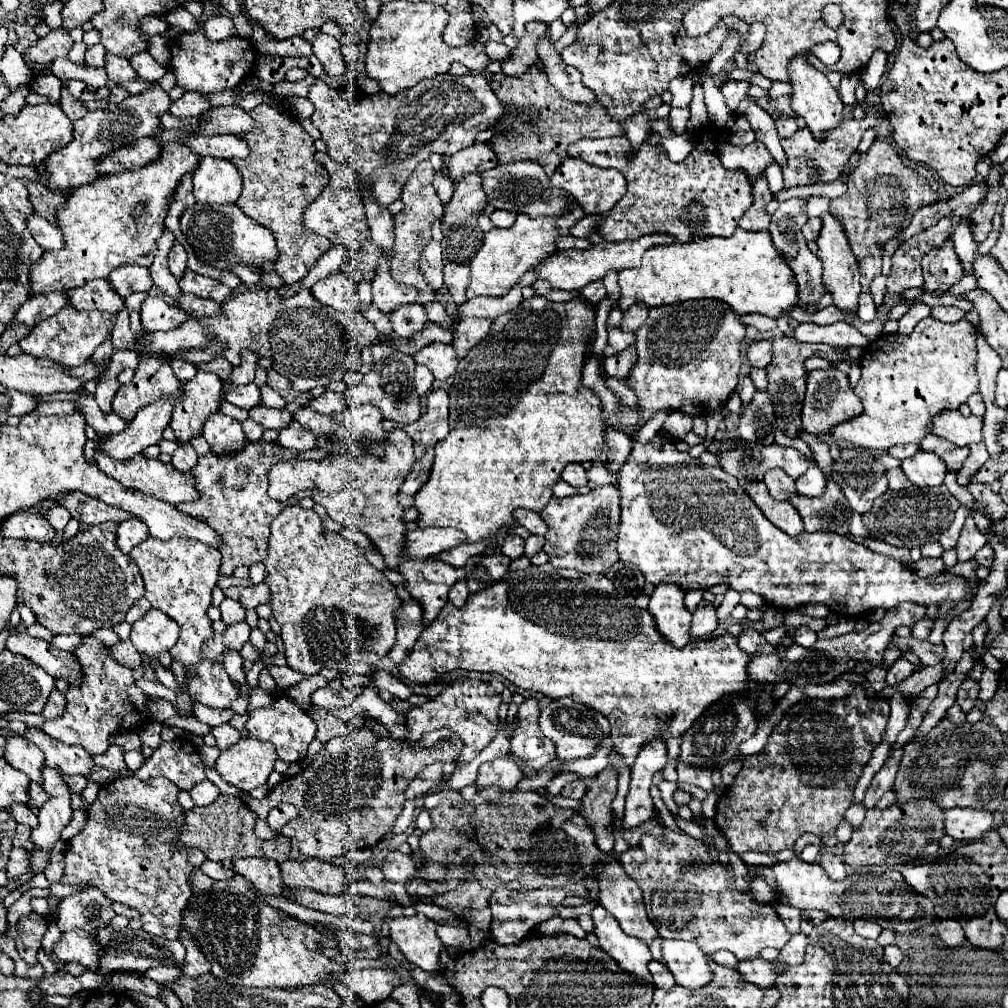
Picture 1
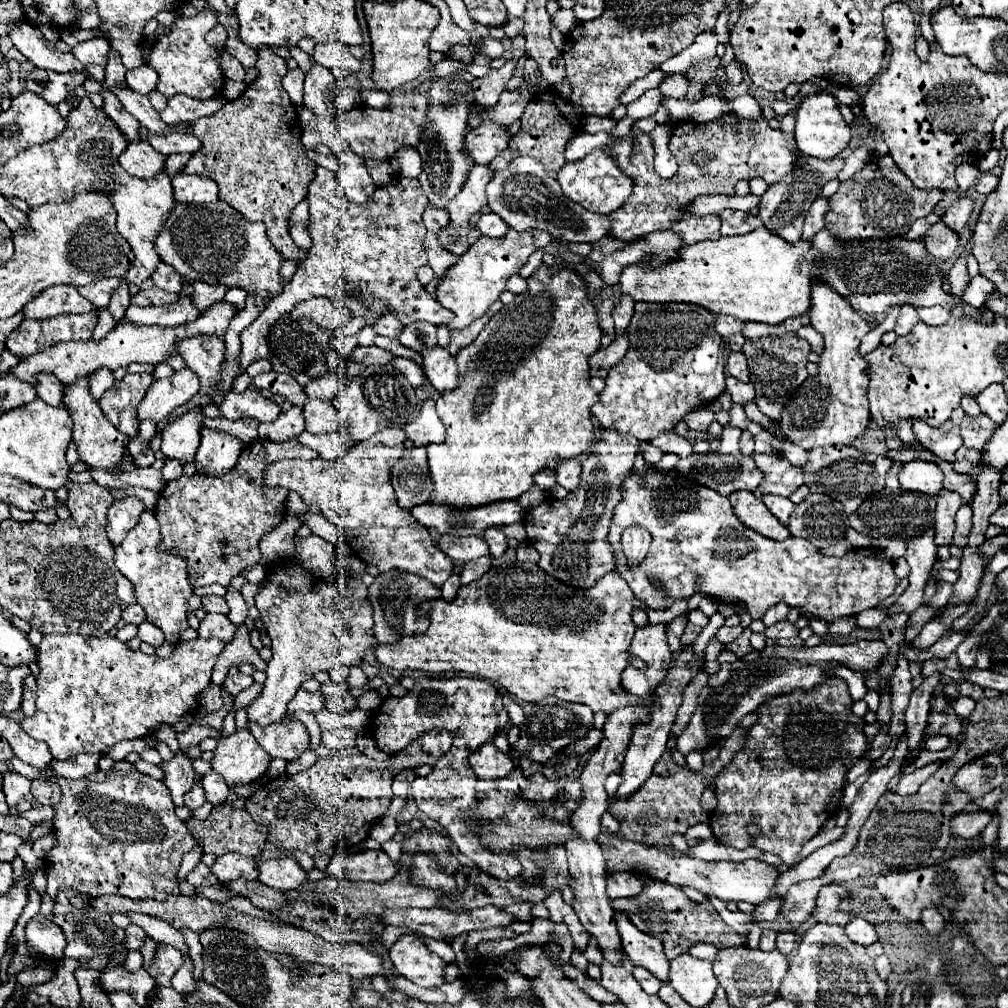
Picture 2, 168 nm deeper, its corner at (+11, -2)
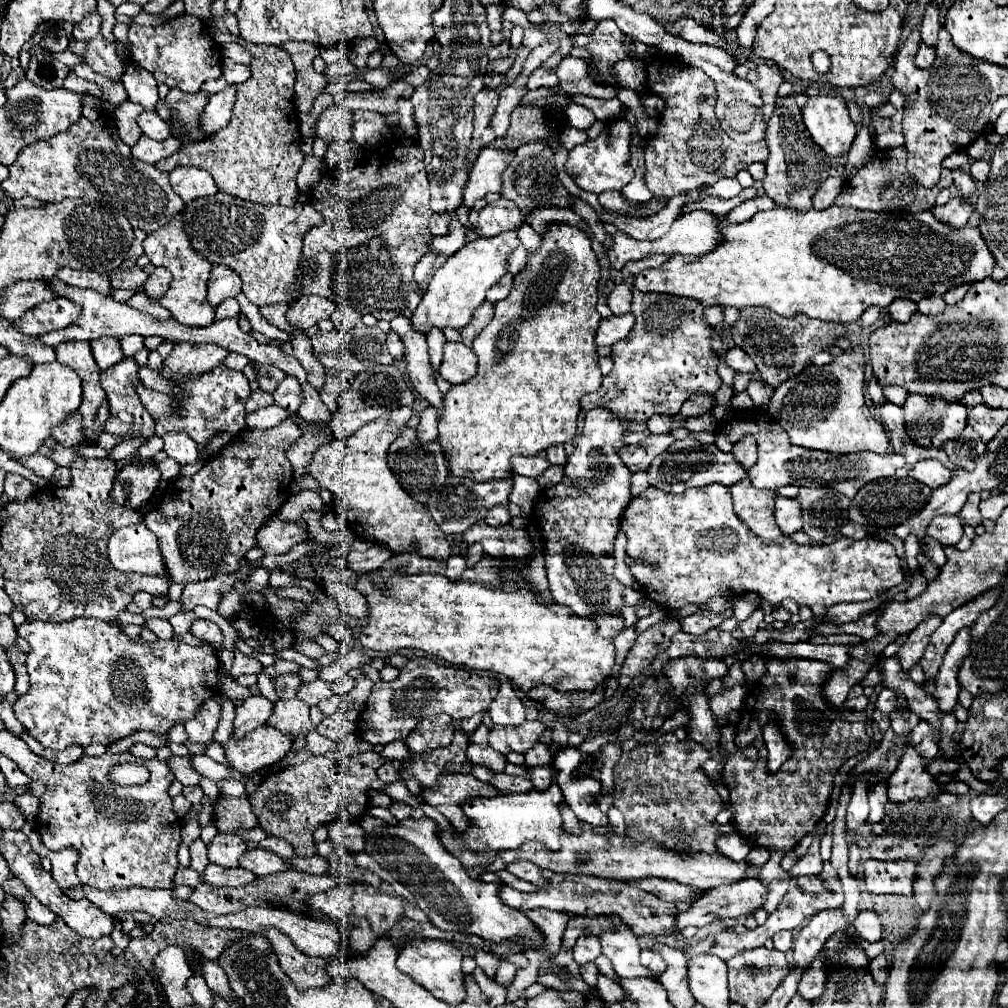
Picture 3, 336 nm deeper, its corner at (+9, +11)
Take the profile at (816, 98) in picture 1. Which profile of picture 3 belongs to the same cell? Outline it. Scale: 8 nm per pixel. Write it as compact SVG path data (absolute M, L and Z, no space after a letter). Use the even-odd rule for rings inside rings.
M812 96L802 108L802 116L810 136L828 156L846 156L850 152L858 128L850 120L842 98Z

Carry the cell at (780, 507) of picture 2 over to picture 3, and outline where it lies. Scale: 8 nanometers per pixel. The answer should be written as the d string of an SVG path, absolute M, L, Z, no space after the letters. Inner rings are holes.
M776 498L776 508L774 508L774 518L782 534L794 534L802 530L802 512L798 506L796 498Z

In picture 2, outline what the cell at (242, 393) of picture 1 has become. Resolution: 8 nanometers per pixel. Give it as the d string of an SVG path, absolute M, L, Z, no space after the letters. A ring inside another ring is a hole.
M192 337L180 343L180 357L188 363L188 367L200 377L200 391L212 397L218 405L224 401L228 391L218 389L222 379L222 363L226 359L226 345L222 339L212 337Z

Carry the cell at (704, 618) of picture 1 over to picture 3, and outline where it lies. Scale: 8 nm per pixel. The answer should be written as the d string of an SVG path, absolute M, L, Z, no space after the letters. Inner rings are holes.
M698 610L696 614L682 618L680 626L688 634L706 634L708 630L718 628L724 620L726 620L724 614L716 614L716 612L708 612L708 610Z

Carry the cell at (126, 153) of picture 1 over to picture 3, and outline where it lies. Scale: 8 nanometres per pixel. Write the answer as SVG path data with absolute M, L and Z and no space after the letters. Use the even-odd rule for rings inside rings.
M142 136L136 142L136 146L132 148L132 154L134 154L134 158L138 158L142 162L156 164L162 158L172 156L178 148L180 148L180 142L176 138L172 138L172 136L166 138L166 140L162 140L162 142L156 142L156 140L150 140L150 138Z

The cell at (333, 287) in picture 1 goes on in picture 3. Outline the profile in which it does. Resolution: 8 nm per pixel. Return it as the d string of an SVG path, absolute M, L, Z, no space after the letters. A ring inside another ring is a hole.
M302 296L294 306L290 306L290 310L286 312L286 320L294 328L308 330L310 326L316 326L320 320L330 318L334 310L336 310L336 304L326 298Z

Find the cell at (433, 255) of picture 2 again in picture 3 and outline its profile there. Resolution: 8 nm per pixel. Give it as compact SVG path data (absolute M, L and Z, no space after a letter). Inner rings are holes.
M434 214L430 218L430 232L434 236L444 236L448 232L450 226L450 216L448 214Z

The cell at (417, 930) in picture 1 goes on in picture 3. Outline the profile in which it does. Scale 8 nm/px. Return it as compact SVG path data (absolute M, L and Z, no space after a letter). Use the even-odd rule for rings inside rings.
M416 940L416 942L410 942L410 944L402 946L402 950L398 954L398 960L396 960L396 966L398 966L398 970L410 974L420 986L430 990L434 994L434 998L444 1000L452 1006L458 1006L466 998L462 958L464 958L462 950L452 942Z

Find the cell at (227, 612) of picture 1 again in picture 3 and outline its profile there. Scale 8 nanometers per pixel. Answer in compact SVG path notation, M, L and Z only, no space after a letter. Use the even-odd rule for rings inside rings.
M194 620L190 632L192 632L198 640L208 642L208 644L212 644L212 646L220 646L222 640L224 640L222 630L220 630L214 622L208 622L208 620Z

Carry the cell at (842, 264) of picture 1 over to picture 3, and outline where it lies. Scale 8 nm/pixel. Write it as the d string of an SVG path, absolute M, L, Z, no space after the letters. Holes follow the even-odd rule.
M852 346L844 354L838 354L832 364L808 366L800 374L784 380L772 394L768 412L788 432L792 444L832 454L852 452L888 452L888 436L874 420L872 408L864 402L864 354L858 346Z

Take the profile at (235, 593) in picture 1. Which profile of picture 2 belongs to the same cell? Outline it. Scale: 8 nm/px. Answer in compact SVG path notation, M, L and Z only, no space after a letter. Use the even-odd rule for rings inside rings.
M204 595L202 597L202 605L208 613L222 613L222 615L228 615L230 607L228 603L224 601L224 597L216 597L216 595Z

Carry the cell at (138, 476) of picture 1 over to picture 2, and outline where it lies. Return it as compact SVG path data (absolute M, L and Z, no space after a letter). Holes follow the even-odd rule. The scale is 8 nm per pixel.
M78 383L76 387L64 387L64 403L70 409L72 421L74 421L74 443L78 447L80 459L92 467L92 469L106 469L112 473L124 473L124 471L134 471L140 469L132 455L128 453L128 441L130 437L120 433L98 407L98 401L88 395L88 383Z

